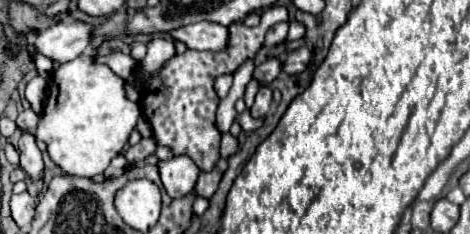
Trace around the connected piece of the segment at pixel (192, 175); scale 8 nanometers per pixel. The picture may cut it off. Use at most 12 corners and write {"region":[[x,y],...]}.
{"region":[[188,156],[160,160],[170,198],[192,194],[200,168]]}

